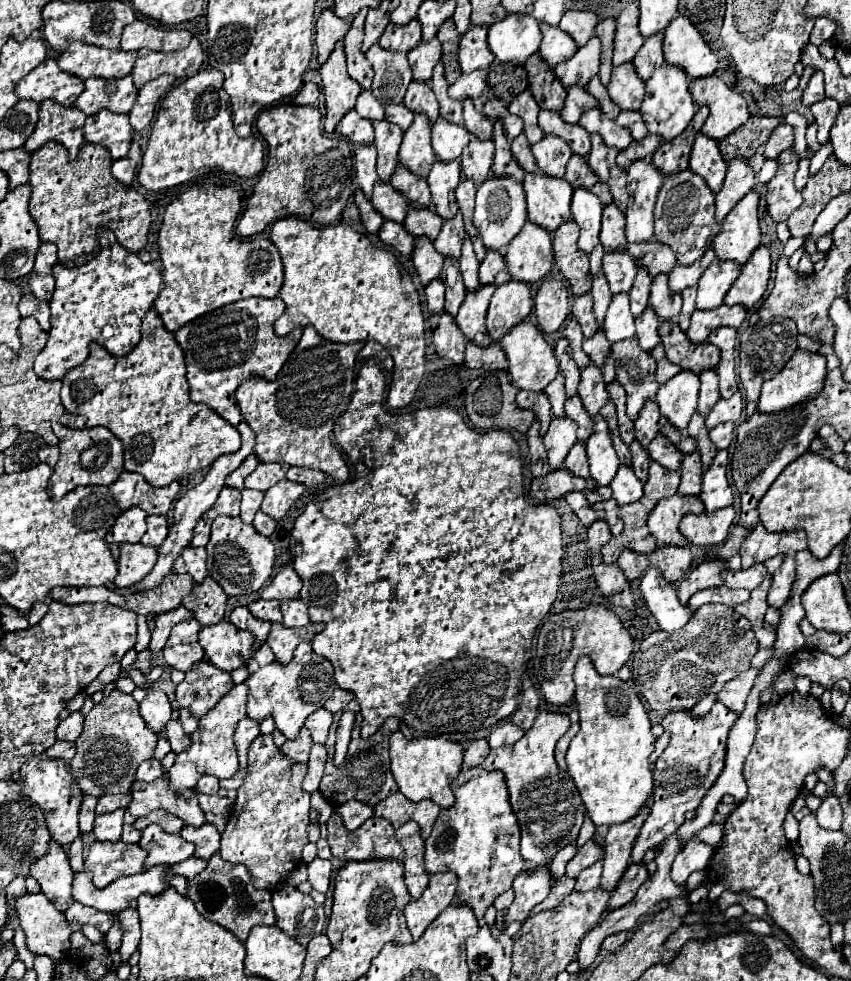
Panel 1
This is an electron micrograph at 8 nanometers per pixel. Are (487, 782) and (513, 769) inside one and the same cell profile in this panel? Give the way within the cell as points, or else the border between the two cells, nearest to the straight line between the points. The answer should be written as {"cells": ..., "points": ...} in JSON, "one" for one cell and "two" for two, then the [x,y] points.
{"cells":"two","points":[[481,766],[486,771],[501,771],[505,777],[510,805],[520,826],[521,839],[519,848],[522,854]]}

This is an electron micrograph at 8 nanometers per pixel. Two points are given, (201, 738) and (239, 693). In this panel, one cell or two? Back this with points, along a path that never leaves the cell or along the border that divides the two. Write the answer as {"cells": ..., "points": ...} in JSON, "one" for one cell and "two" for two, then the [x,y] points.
{"cells":"one","points":[[206,738],[226,721]]}

